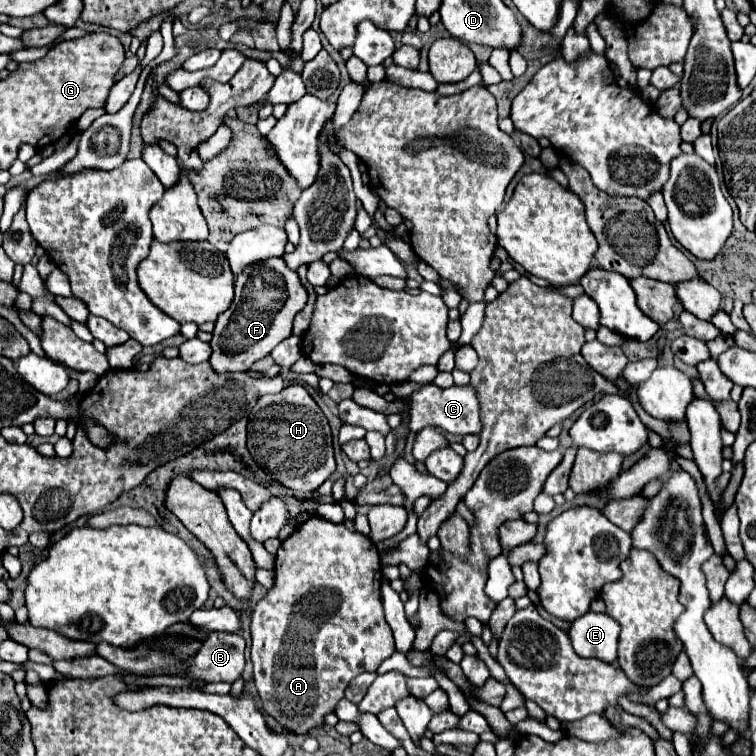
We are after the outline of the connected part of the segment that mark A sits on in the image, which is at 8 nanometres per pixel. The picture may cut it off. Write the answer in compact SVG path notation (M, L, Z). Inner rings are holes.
M310 517L304 525L300 525L278 549L276 553L276 581L274 587L268 591L268 595L256 605L254 613L252 613L252 663L254 663L254 683L260 695L260 705L262 709L274 717L282 727L286 727L290 733L294 735L308 735L310 729L314 727L322 727L324 725L324 717L328 713L334 711L336 703L344 697L344 689L348 687L348 683L364 673L364 671L376 671L378 665L390 657L394 653L394 635L390 625L386 623L384 617L384 607L382 607L382 597L380 597L380 583L382 583L382 565L380 565L380 553L378 547L370 541L370 537L358 533L358 531L350 531L346 529L342 523L334 525L322 517Z

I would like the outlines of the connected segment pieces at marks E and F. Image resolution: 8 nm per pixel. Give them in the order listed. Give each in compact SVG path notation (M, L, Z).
M588 611L572 621L568 635L572 637L572 647L580 657L598 657L608 663L616 661L620 623L610 615Z
M272 257L252 265L248 273L236 277L236 295L230 307L216 319L210 365L216 373L248 371L258 359L272 353L272 349L292 335L294 315L306 305L308 293L300 285L294 271L284 265L282 257Z

